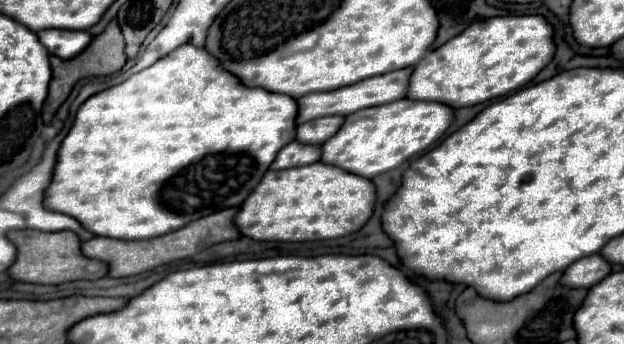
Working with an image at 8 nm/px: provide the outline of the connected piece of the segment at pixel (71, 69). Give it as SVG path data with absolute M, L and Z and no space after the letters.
M112 19L108 23L108 27L92 37L88 49L84 49L80 55L72 57L72 59L60 59L56 55L50 57L50 63L52 63L52 79L50 79L50 89L48 89L48 97L42 105L42 119L44 123L50 123L50 119L54 117L56 109L66 101L66 97L70 95L72 87L76 85L78 79L82 79L84 75L110 75L110 73L116 73L124 67L126 63L126 53L124 53L124 37L122 37L122 31L118 27L118 21Z

